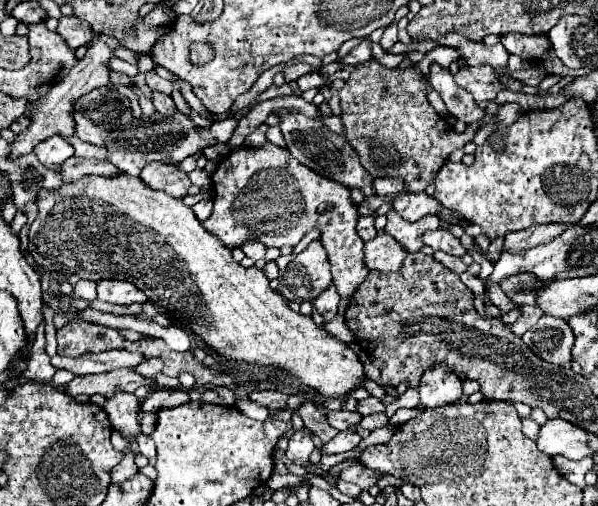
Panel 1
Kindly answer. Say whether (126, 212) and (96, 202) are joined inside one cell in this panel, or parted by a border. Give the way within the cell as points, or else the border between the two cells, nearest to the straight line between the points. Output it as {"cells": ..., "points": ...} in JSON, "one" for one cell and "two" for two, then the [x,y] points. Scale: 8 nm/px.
{"cells":"one","points":[[98,209]]}

